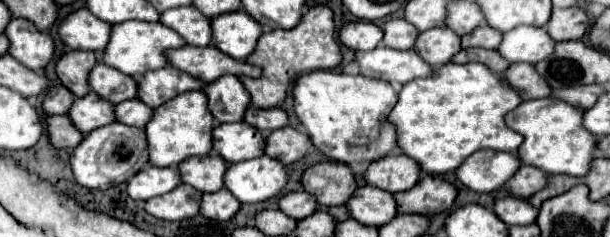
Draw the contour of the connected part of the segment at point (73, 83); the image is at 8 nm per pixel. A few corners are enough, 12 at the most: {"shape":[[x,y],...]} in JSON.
{"shape":[[69,51],[55,73],[75,97],[89,93],[93,51]]}

